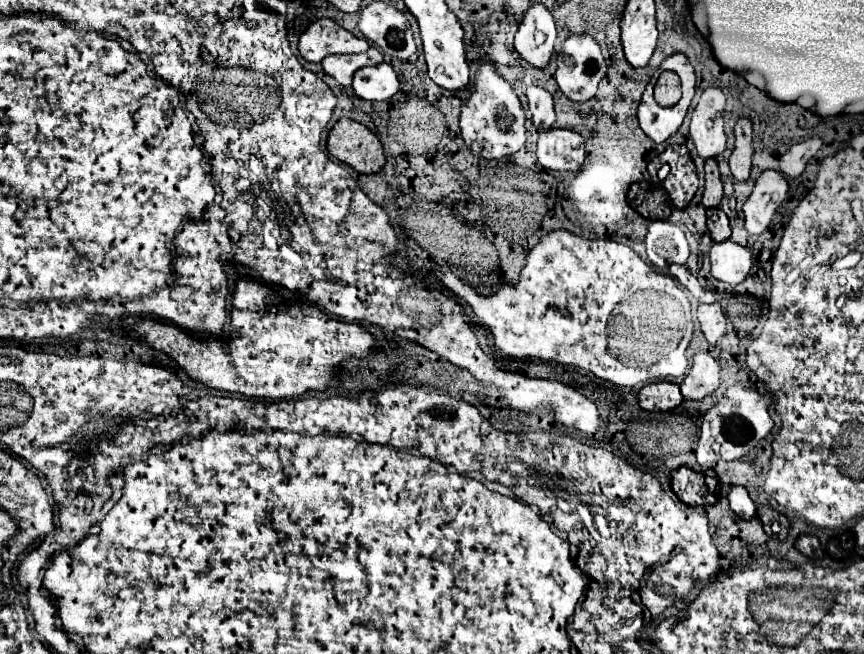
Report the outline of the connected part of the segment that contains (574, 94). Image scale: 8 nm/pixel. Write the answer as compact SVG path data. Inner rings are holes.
M571 34L563 42L563 54L571 56L573 62L557 62L555 80L561 88L561 92L573 102L585 102L585 100L593 98L597 92L597 84L601 82L601 78L607 72L607 64L605 64L605 58L601 54L597 40L591 34Z

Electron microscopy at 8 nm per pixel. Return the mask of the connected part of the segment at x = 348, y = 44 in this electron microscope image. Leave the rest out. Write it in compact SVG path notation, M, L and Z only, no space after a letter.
M319 18L299 38L299 54L309 62L321 62L327 54L357 54L369 48L367 40L359 40L331 18Z

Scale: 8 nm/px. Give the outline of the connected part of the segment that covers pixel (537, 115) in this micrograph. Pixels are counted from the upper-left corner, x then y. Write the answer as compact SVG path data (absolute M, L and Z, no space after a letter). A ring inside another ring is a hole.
M529 86L527 98L529 98L531 114L533 114L533 124L537 126L537 130L551 130L553 122L557 120L553 96L539 86Z

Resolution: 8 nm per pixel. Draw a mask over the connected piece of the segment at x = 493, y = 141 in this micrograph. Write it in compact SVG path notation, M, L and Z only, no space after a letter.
M477 60L473 92L461 108L461 136L471 154L481 158L503 158L515 154L525 144L525 110L511 84L497 72L497 66L487 60Z

